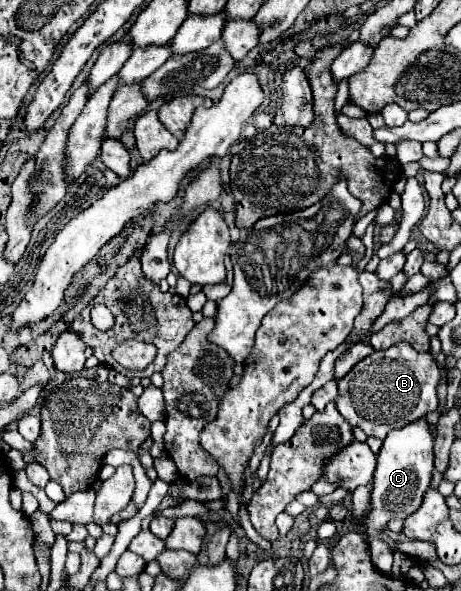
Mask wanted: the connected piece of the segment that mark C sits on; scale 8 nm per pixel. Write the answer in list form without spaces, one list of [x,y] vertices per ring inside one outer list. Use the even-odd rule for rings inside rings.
[[[422,417],[414,423],[408,423],[402,429],[390,431],[386,435],[382,449],[378,453],[378,467],[374,475],[374,489],[372,489],[372,509],[368,513],[368,519],[364,523],[366,537],[370,543],[370,557],[378,571],[384,575],[390,575],[392,569],[392,549],[388,543],[380,539],[382,531],[386,529],[386,523],[390,519],[406,519],[406,515],[414,513],[420,503],[422,495],[426,493],[434,469],[434,435],[430,429],[430,423]]]

